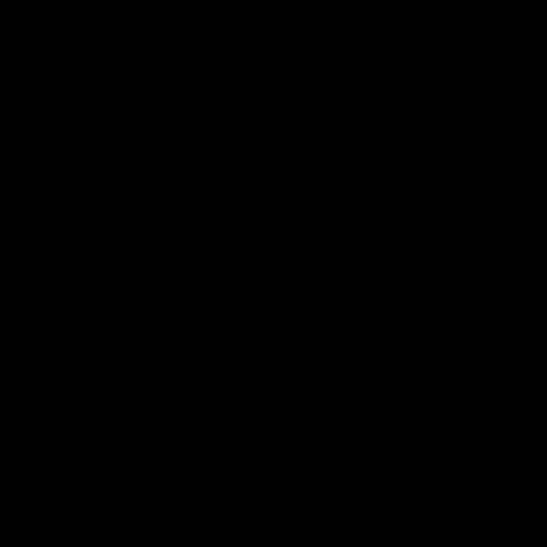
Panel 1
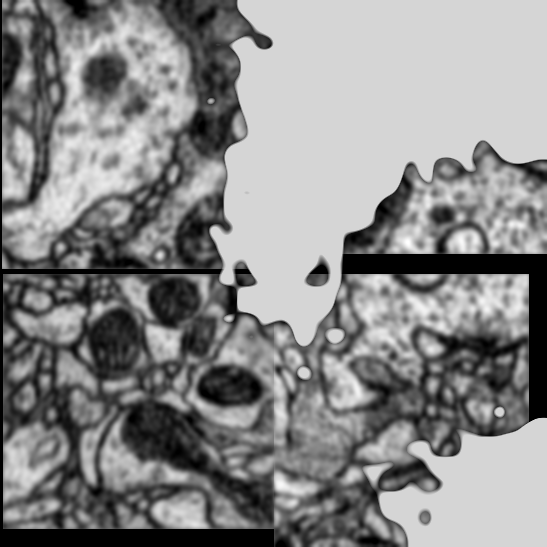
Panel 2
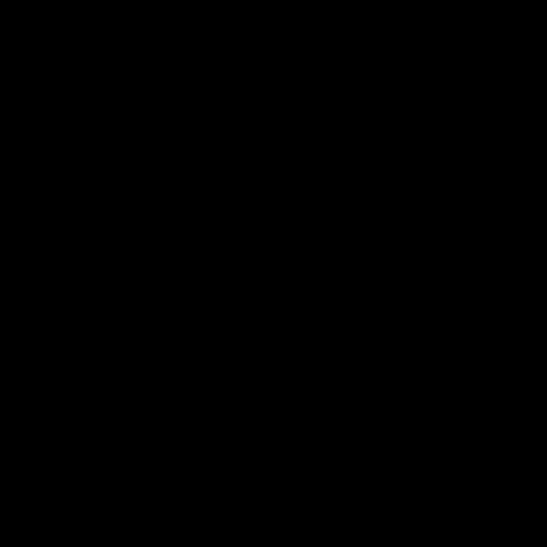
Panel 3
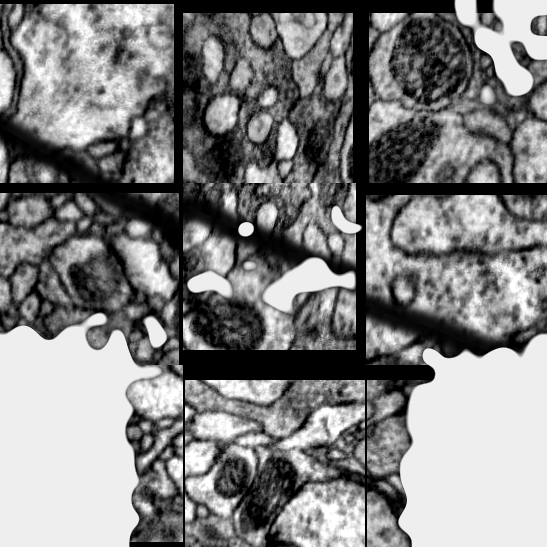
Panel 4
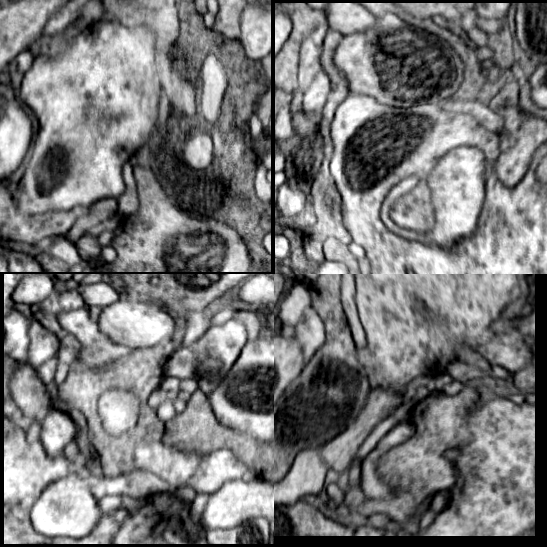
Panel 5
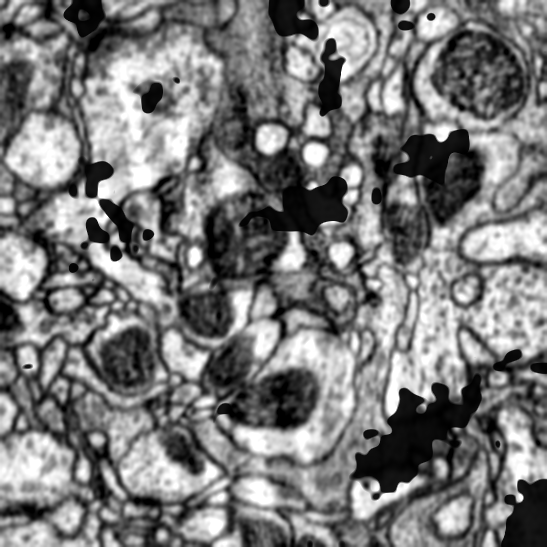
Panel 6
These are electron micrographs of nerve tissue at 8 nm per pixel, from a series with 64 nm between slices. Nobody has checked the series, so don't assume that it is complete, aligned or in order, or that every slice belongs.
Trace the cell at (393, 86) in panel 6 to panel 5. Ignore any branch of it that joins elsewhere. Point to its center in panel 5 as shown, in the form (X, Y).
(316, 98)

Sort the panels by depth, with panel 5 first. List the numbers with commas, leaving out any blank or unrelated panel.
5, 4, 6, 2

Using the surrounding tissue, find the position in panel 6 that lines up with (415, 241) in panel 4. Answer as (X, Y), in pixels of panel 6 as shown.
(476, 256)

